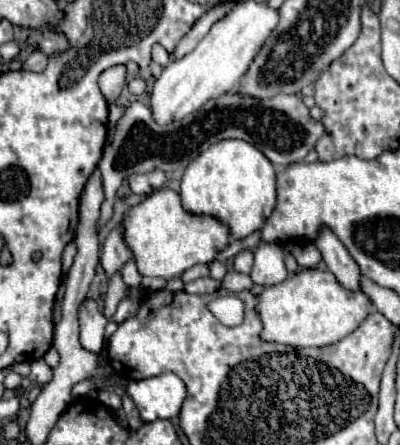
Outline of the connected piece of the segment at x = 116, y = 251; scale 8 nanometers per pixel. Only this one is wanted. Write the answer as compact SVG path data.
M118 226L116 230L112 230L104 242L102 248L102 256L100 256L100 264L106 272L106 276L114 276L118 272L122 272L124 264L132 258L132 252L126 248L126 244L122 242L122 226Z

